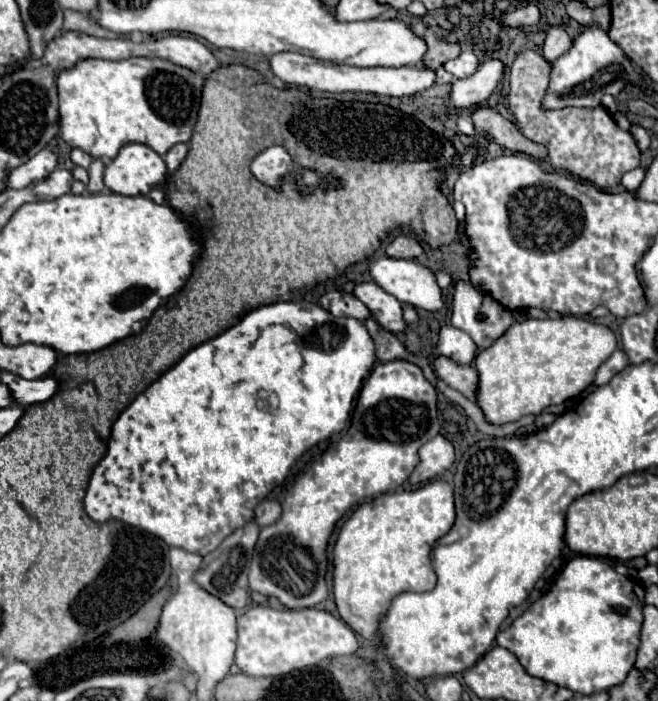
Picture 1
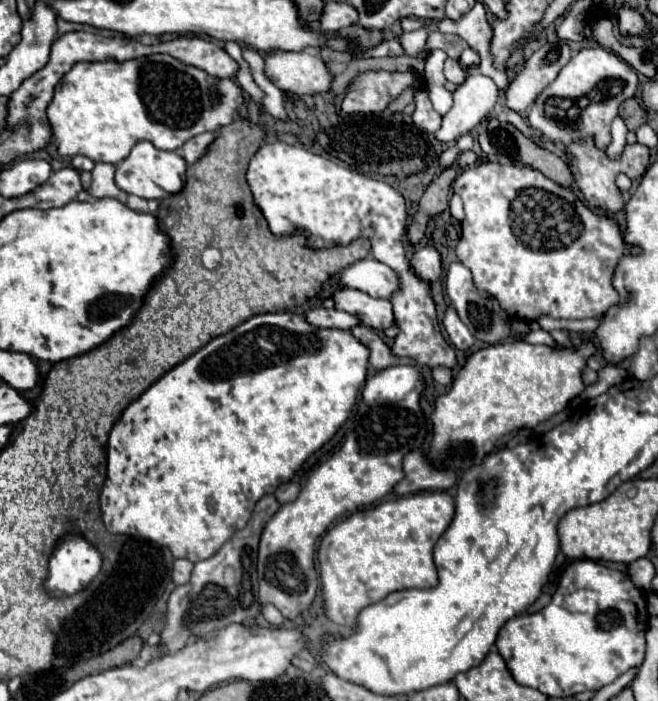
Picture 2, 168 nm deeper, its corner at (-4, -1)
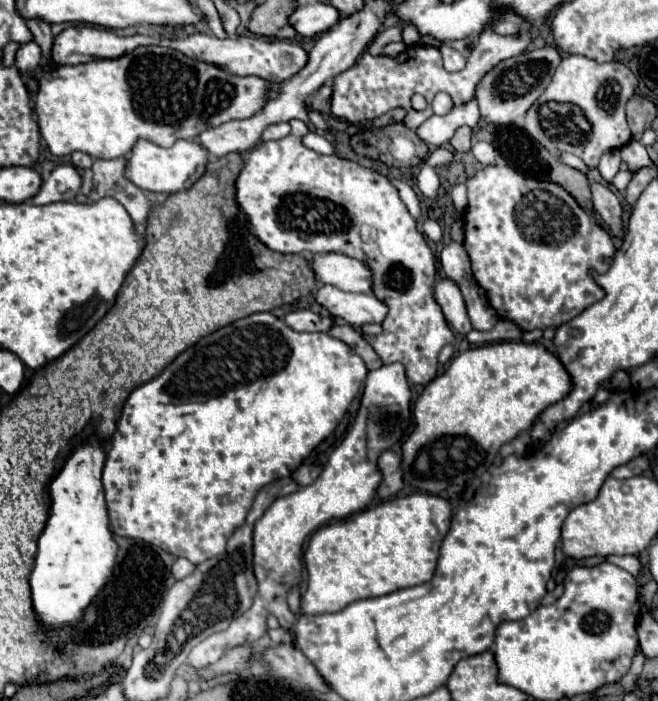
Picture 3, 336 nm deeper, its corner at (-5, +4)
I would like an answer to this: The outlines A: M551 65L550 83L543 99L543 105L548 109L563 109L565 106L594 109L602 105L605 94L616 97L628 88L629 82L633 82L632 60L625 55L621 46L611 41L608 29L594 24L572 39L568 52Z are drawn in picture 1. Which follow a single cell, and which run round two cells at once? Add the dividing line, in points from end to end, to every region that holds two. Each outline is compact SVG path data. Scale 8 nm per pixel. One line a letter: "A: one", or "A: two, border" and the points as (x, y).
A: one

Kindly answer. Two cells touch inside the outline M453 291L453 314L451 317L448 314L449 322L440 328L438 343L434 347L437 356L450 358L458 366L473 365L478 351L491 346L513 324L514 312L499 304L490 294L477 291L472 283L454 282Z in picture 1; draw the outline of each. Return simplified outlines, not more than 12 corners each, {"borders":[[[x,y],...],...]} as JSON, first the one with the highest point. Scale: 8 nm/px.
{"borders":[[[454,282],[448,323],[478,351],[513,324],[514,312],[472,283]],[[440,328],[437,356],[473,365],[478,348],[467,333]]]}

